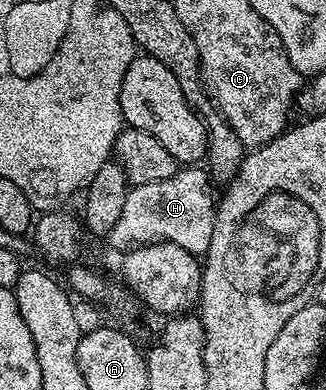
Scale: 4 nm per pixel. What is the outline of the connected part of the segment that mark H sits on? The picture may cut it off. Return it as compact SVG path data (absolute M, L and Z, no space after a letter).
M183 166L175 171L173 178L165 178L161 182L134 185L125 198L121 218L117 218L113 230L109 230L105 238L106 243L111 243L115 248L130 250L138 248L140 244L166 242L181 246L181 250L186 252L205 254L209 250L209 238L213 238L213 222L217 207L217 192L215 196L211 187L213 187L213 181L206 167L203 166Z

